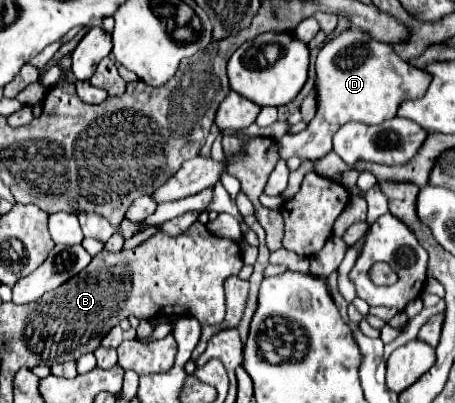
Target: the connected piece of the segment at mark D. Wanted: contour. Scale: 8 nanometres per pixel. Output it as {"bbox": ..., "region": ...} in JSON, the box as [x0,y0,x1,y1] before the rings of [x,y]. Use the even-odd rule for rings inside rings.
{"bbox":[280,28,430,160],"region":[[[346,28],[324,44],[316,58],[316,116],[312,124],[296,134],[280,138],[280,154],[284,160],[298,156],[302,160],[318,160],[332,150],[334,132],[346,122],[362,122],[368,126],[382,124],[396,116],[398,106],[408,98],[424,96],[430,78],[424,70],[410,66],[394,52],[392,44],[374,40],[368,32]]]}

